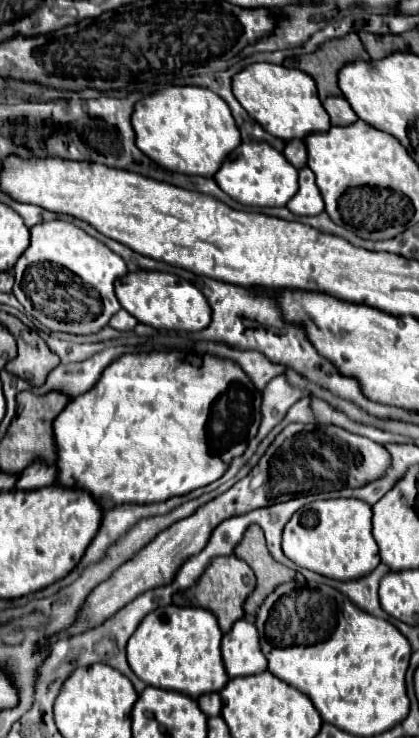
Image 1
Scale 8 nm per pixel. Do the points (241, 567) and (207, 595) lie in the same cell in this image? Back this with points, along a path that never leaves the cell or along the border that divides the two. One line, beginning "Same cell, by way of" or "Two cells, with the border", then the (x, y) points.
Same cell, by way of (213, 599)

